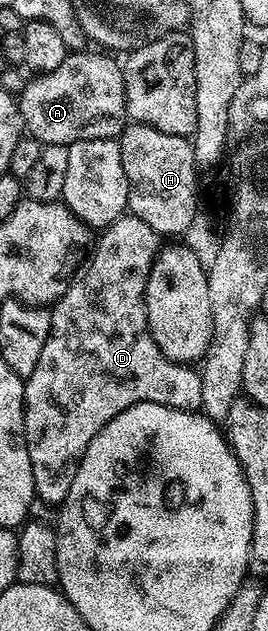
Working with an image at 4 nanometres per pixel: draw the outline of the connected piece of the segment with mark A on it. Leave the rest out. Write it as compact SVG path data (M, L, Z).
M71 51L54 71L32 76L31 82L18 94L19 110L23 116L23 128L30 136L44 145L69 146L85 139L118 138L128 124L125 79L120 62L103 51Z

